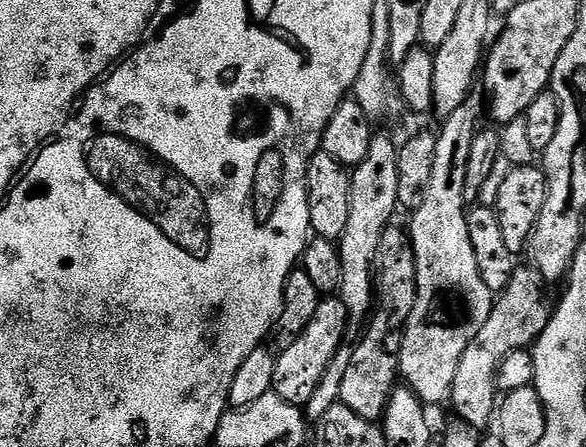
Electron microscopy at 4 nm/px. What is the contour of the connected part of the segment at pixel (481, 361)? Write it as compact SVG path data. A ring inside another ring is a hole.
M515 280L507 290L495 297L494 307L484 320L484 328L476 332L472 344L468 344L464 356L460 356L460 368L456 368L456 380L452 380L449 401L454 402L454 410L461 421L467 422L473 430L485 431L486 425L493 423L500 405L498 389L498 369L512 352L533 347L544 328L550 323L552 310L542 303L542 294L534 290L530 282Z

